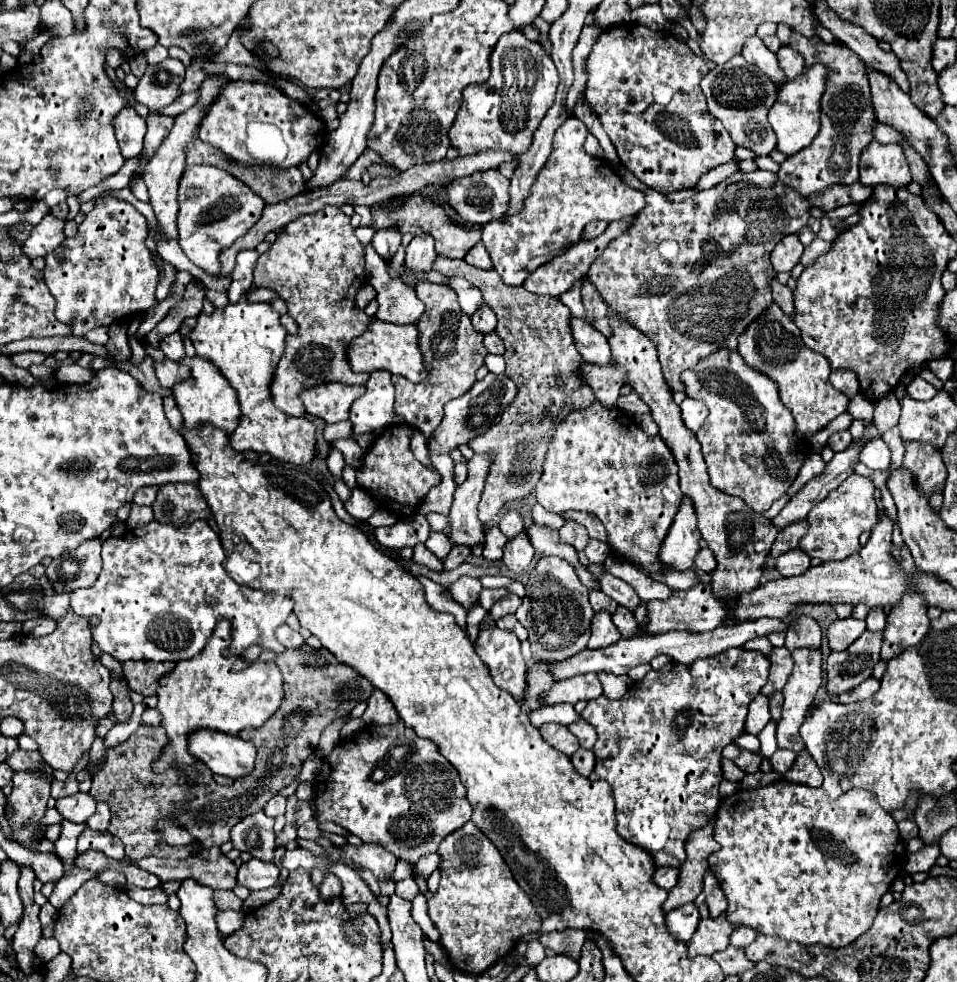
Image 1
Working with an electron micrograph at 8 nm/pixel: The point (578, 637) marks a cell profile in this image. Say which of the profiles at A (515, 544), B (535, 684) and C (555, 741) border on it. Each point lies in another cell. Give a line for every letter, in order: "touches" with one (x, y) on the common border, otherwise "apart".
A: touches (532, 564)
B: touches (541, 659)
C: apart

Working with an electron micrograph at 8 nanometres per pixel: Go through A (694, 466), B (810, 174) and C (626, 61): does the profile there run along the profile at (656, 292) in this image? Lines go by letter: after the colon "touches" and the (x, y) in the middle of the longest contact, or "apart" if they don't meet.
A: touches (651, 341)
B: touches (814, 193)
C: touches (660, 192)

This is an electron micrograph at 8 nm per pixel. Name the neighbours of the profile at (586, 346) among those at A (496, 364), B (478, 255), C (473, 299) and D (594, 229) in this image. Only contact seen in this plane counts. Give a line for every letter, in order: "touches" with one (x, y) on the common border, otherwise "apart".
A: apart
B: apart
C: apart
D: apart

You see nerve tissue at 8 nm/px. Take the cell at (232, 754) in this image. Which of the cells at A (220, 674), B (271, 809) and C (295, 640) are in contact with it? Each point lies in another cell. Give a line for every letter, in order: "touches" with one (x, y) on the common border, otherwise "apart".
A: touches (209, 729)
B: apart
C: apart

